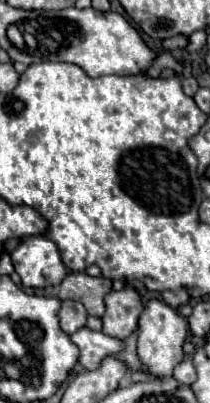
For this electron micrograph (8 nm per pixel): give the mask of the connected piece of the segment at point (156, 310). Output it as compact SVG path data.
M151 298L141 316L139 316L139 330L137 330L137 354L141 362L147 366L151 378L165 378L173 374L173 368L183 360L183 342L187 336L187 320L177 314L169 304L163 300Z

